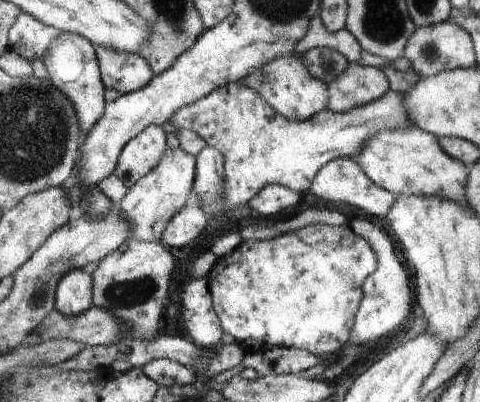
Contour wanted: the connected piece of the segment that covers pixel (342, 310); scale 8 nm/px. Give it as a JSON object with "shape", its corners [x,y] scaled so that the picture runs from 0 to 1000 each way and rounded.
{"shape":[[[648,557],[619,577],[590,582],[581,597],[504,602],[483,629],[454,644],[431,689],[467,826],[485,836],[510,871],[531,878],[573,861],[615,861],[644,871],[644,881],[681,886],[706,876],[731,841],[740,781],[760,736],[756,701],[769,682],[785,677],[785,664],[785,627],[729,560]]]}

